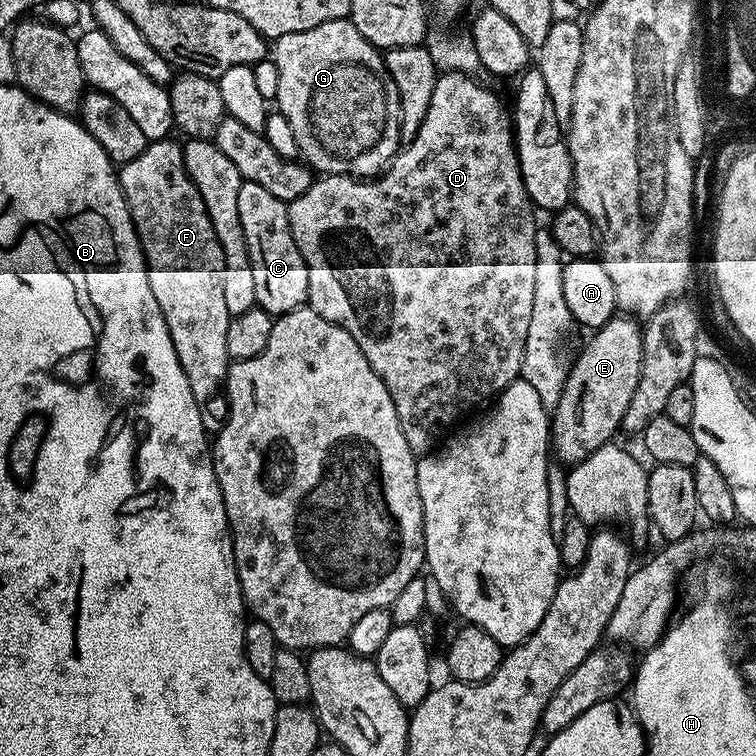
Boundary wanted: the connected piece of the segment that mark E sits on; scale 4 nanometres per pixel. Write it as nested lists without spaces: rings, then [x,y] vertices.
[[[624,314],[613,316],[603,328],[595,329],[591,333],[592,341],[580,352],[576,361],[571,361],[568,376],[564,380],[562,398],[550,416],[550,448],[561,465],[571,466],[590,458],[598,449],[609,443],[617,431],[621,431],[623,415],[630,405],[634,390],[638,387],[639,375],[642,372],[643,362],[643,335],[641,325],[635,319]]]

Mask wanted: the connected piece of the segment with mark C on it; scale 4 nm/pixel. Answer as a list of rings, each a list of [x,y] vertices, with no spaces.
[[[243,181],[238,190],[238,218],[242,218],[242,230],[246,234],[246,246],[250,254],[250,266],[254,270],[254,294],[256,303],[273,318],[285,316],[295,308],[305,307],[308,303],[308,267],[294,242],[294,234],[288,221],[288,204],[274,198],[258,182]]]

